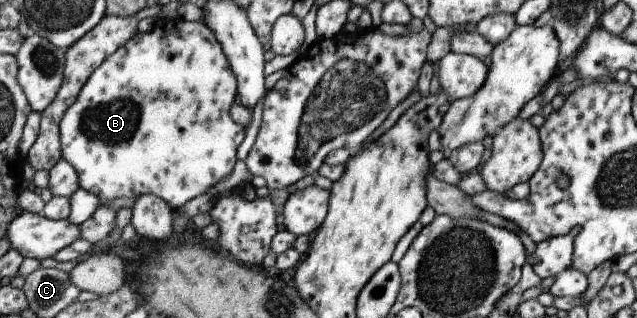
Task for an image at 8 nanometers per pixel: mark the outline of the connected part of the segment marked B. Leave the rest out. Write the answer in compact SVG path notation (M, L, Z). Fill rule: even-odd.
M180 17L172 20L158 21L148 32L136 32L124 45L121 45L113 54L107 55L90 77L80 88L76 99L63 113L58 121L59 139L61 143L61 157L73 165L78 178L79 187L93 193L100 202L112 201L117 197L135 199L139 195L152 194L168 204L171 210L182 207L186 201L202 195L217 181L226 177L232 171L238 156L236 147L244 137L244 128L230 118L228 109L236 101L237 83L228 60L222 53L220 44L213 36L212 31L202 22L187 22Z

